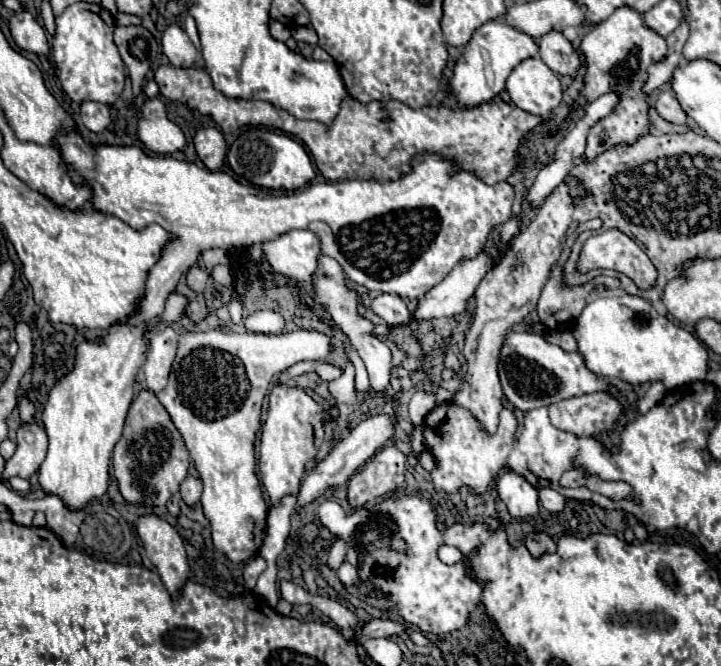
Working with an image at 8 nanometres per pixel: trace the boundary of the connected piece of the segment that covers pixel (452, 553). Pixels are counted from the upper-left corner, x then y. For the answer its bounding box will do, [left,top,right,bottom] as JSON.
[439,547,463,565]

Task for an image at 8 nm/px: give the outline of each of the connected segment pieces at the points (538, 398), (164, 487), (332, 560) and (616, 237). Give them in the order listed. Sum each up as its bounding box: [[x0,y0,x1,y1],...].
[[499,331,611,411],[113,389,189,503],[327,537,349,569],[579,229,657,289]]

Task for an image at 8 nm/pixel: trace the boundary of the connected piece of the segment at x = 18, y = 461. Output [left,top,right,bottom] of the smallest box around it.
[3,421,47,477]

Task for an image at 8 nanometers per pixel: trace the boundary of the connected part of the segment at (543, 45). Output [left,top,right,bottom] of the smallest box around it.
[539,31,581,77]

